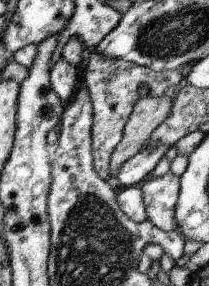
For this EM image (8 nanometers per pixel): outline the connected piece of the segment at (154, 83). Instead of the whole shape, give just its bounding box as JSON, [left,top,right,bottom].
[81,52,184,181]

